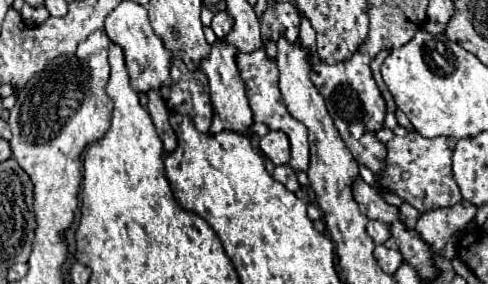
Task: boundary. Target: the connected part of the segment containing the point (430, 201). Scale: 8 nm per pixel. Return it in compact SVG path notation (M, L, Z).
M399 125L395 129L395 139L387 143L387 161L385 161L387 167L381 173L379 185L397 193L401 199L417 207L419 213L459 203L463 197L453 179L453 169L451 169L451 155L455 143L457 141L451 137L427 139Z

